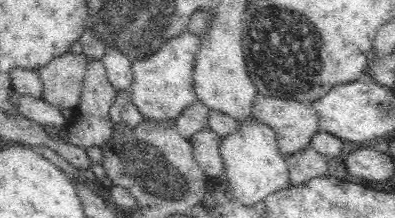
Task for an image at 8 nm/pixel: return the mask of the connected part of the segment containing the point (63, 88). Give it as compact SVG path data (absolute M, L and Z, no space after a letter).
M70 51L55 57L48 65L38 67L36 72L44 84L42 99L59 108L78 107L86 65L87 59L83 53L75 54Z

